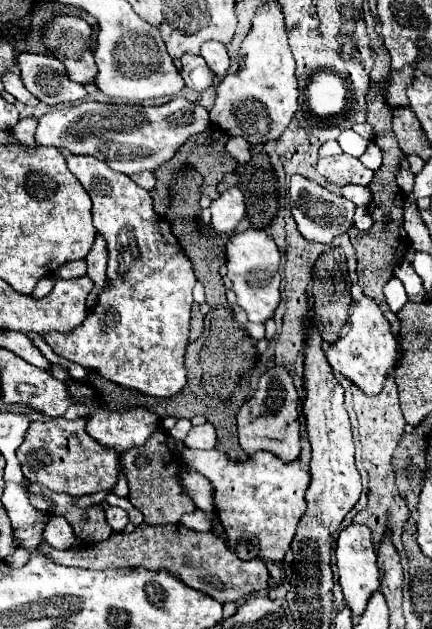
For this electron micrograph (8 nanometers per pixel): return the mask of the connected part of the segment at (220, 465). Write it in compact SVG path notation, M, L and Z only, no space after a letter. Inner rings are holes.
M184 448L182 460L204 474L214 486L214 504L218 508L220 522L228 534L228 546L234 550L238 544L248 542L258 548L262 560L282 562L284 554L294 538L296 526L306 512L304 492L310 482L310 474L300 468L300 460L286 464L270 452L260 452L246 462L230 462L218 450L190 450Z

